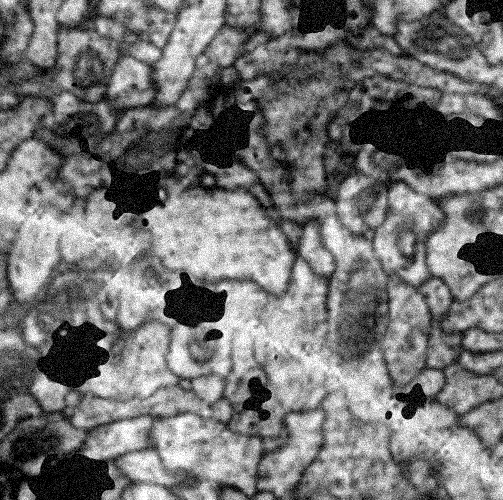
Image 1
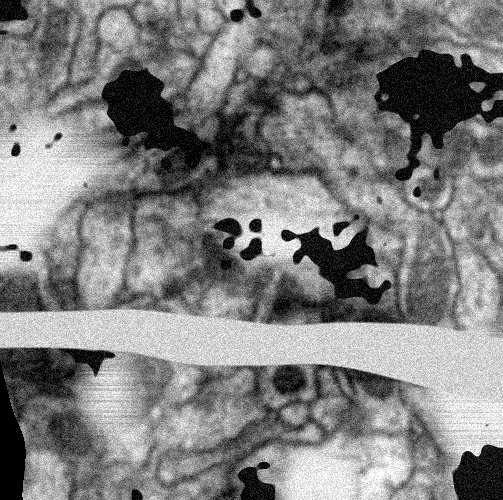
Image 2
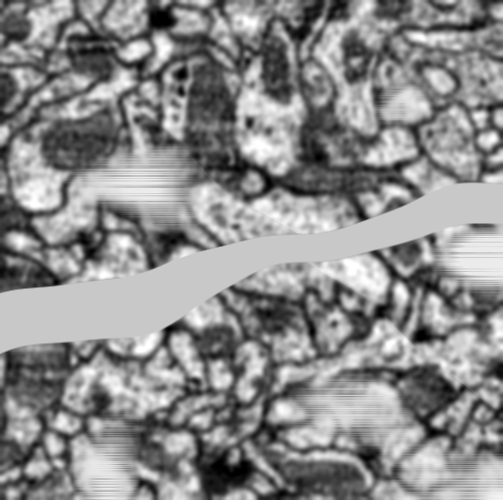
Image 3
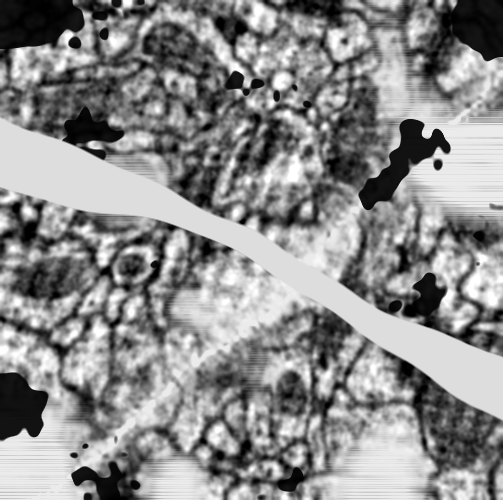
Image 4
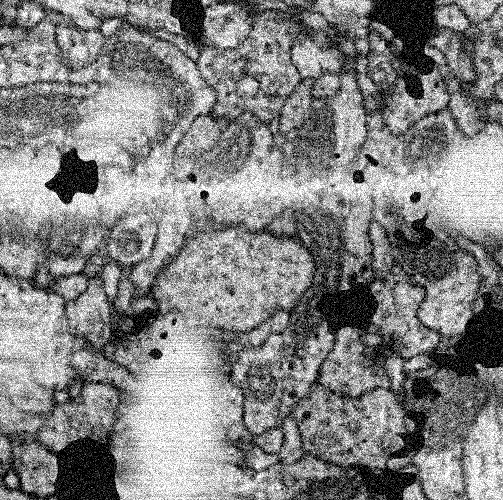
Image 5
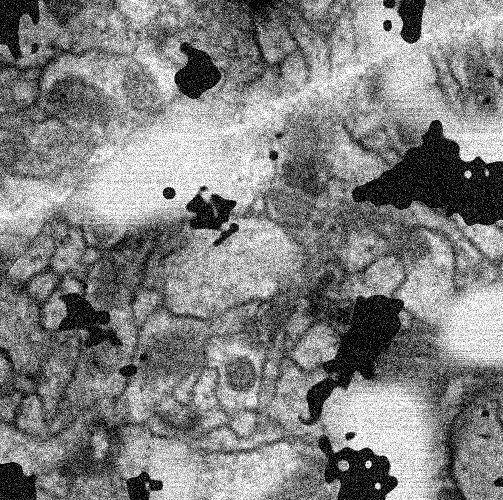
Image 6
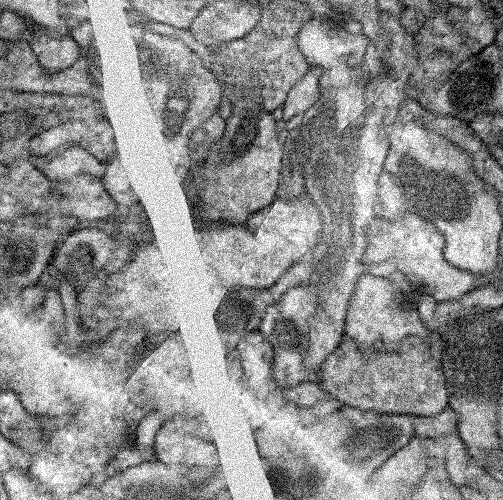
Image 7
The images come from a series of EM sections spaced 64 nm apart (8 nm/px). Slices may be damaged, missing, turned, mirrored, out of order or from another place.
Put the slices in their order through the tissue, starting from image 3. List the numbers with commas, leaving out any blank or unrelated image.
3, 7, 5, 4, 6, 2, 1

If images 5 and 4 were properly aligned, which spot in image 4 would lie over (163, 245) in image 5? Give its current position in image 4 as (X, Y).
(168, 265)

